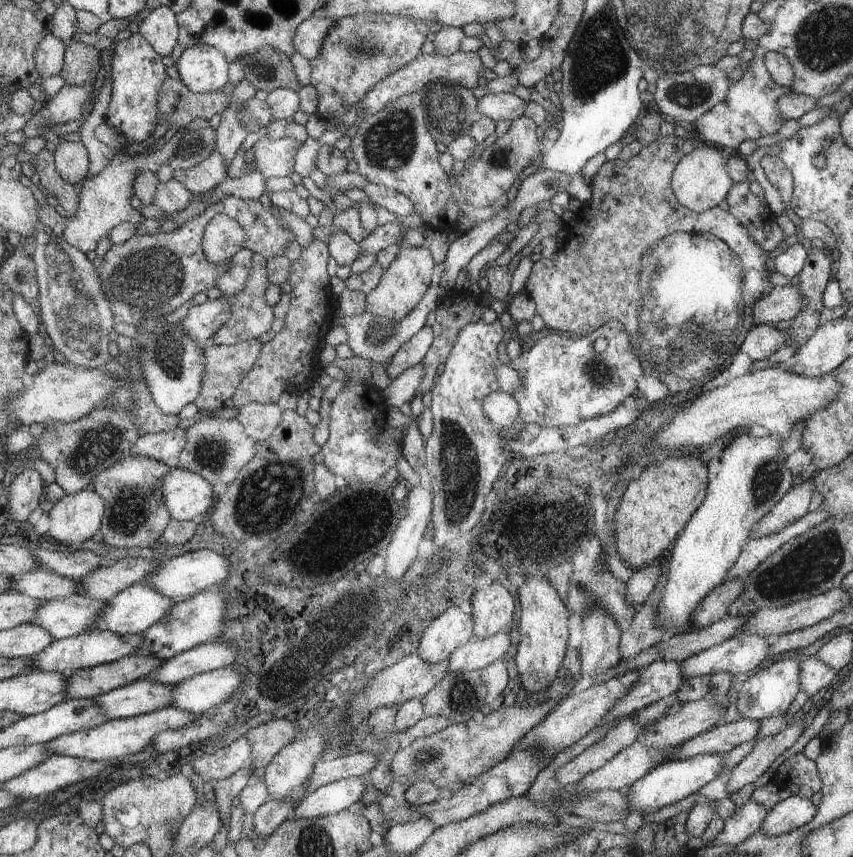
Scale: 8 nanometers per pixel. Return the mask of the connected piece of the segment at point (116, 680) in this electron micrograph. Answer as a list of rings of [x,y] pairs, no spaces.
[[[128,656],[91,669],[65,670],[68,699],[87,699],[148,677],[163,660],[156,656]]]

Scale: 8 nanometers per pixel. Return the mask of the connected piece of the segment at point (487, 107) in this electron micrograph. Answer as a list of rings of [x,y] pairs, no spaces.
[[[486,93],[477,100],[477,105],[483,116],[495,122],[510,120],[512,123],[516,118],[521,118],[527,113],[529,102],[515,96],[514,93]]]

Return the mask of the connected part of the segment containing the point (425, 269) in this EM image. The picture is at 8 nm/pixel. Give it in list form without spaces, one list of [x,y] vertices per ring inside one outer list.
[[[400,245],[396,260],[386,268],[381,283],[373,291],[366,295],[365,313],[375,316],[384,316],[394,322],[400,322],[402,318],[409,317],[413,310],[421,302],[422,296],[430,288],[430,278],[432,278],[432,268],[434,260],[428,249],[423,247],[406,247]]]

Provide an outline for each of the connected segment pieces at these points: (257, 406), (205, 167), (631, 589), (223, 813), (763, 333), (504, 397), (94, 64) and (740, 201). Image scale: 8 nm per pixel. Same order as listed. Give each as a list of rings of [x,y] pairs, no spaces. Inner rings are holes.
[[[250,402],[238,408],[236,420],[245,428],[245,434],[254,441],[267,440],[282,421],[283,409],[274,404]]]
[[[214,151],[206,161],[190,169],[176,170],[173,176],[197,196],[218,186],[226,178],[227,168],[224,158],[218,154],[218,151]]]
[[[653,563],[651,566],[642,567],[638,572],[628,578],[626,584],[626,602],[630,606],[641,606],[648,596],[655,590],[658,578],[662,574],[665,563]]]
[[[248,762],[238,772],[234,772],[229,778],[222,781],[210,781],[214,787],[216,795],[216,804],[218,804],[218,812],[220,812],[220,821],[222,825],[228,826],[228,818],[231,818],[232,801],[242,790],[248,785],[248,780],[252,776],[252,766]]]
[[[755,324],[749,331],[741,352],[746,353],[752,361],[762,361],[783,348],[784,342],[784,331],[778,330],[774,325]]]
[[[502,390],[491,393],[482,402],[485,414],[498,429],[512,428],[518,419],[519,406],[513,396]]]
[[[73,40],[66,45],[62,71],[59,76],[65,81],[65,85],[87,86],[96,82],[98,72],[101,69],[101,52],[93,46],[88,46],[80,41]]]
[[[744,180],[733,187],[725,199],[730,206],[729,212],[746,228],[746,231],[750,230],[750,234],[754,234],[754,242],[762,242],[762,246],[766,246],[766,250],[774,251],[785,238],[784,230],[777,224],[775,214],[762,202],[761,198],[749,190],[749,186],[750,182]]]

